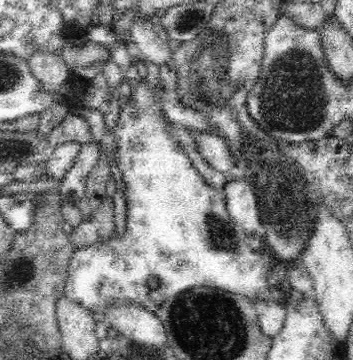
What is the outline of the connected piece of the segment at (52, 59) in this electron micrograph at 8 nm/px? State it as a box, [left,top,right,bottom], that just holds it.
[29,50,71,92]

